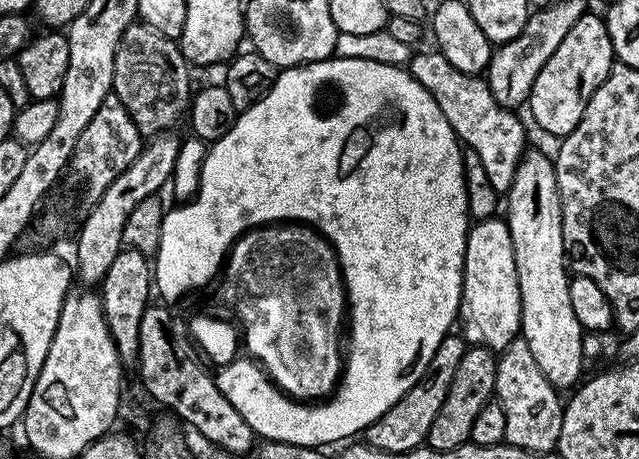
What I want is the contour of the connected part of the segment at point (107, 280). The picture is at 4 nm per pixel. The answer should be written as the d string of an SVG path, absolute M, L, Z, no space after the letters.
M125 247L118 254L118 258L114 258L110 270L106 270L98 288L106 326L114 338L114 346L125 365L135 365L140 359L138 329L142 326L142 314L150 307L148 295L151 292L154 292L154 272L150 267L149 257L142 255L138 250Z

